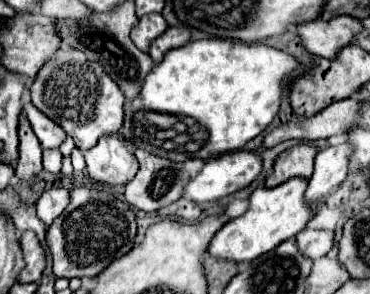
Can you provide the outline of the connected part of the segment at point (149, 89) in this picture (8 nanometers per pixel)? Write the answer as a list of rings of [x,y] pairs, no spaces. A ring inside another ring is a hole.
[[[220,38],[188,42],[182,48],[170,50],[164,56],[164,60],[158,66],[154,66],[154,70],[148,74],[142,86],[142,92],[134,100],[126,102],[126,116],[128,120],[132,120],[132,116],[138,110],[154,110],[194,118],[196,122],[200,122],[200,126],[208,130],[209,136],[208,144],[204,144],[198,151],[203,156],[194,157],[207,160],[217,156],[216,154],[240,150],[246,142],[256,138],[274,120],[274,116],[280,110],[284,84],[296,68],[298,60],[294,56],[266,44],[246,44],[240,40],[220,40]]]

